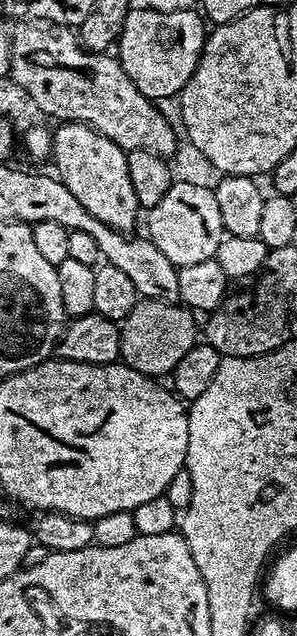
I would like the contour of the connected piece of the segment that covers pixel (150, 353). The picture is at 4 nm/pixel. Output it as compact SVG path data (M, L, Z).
M138 300L135 311L120 322L120 360L130 369L144 373L146 377L160 378L160 373L172 374L173 369L199 341L199 325L193 322L194 314L180 304L168 305L162 301Z

